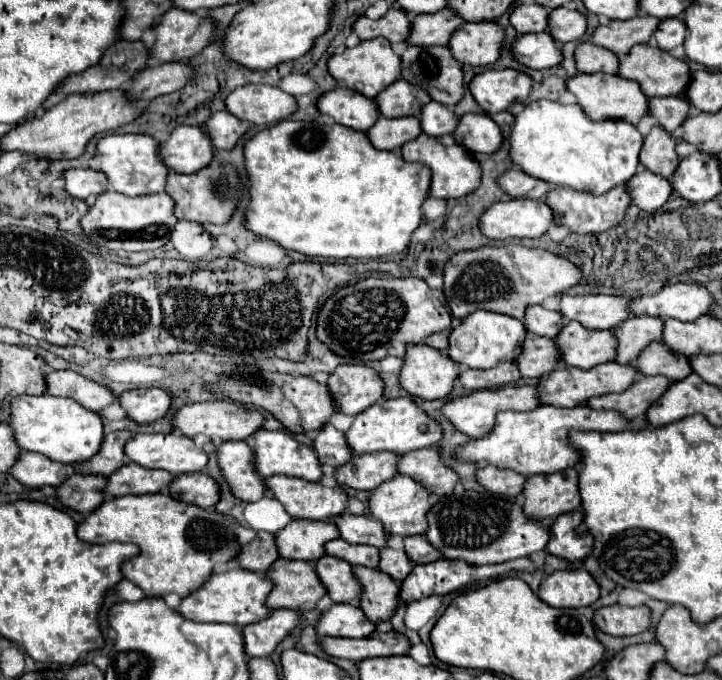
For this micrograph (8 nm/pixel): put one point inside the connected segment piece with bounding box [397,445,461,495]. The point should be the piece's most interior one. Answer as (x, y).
(427, 465)

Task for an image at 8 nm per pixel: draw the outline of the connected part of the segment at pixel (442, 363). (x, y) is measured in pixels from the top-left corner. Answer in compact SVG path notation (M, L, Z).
M409 345L399 379L405 391L421 399L445 399L459 373L461 367L443 351L429 345Z

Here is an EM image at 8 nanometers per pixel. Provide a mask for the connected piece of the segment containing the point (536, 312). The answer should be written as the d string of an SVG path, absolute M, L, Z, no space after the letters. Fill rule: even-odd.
M533 305L525 313L527 331L531 335L541 335L541 337L557 337L559 331L563 329L563 315L559 311L549 311L541 305Z

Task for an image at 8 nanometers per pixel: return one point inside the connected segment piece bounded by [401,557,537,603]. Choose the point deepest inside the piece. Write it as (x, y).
(444, 576)

